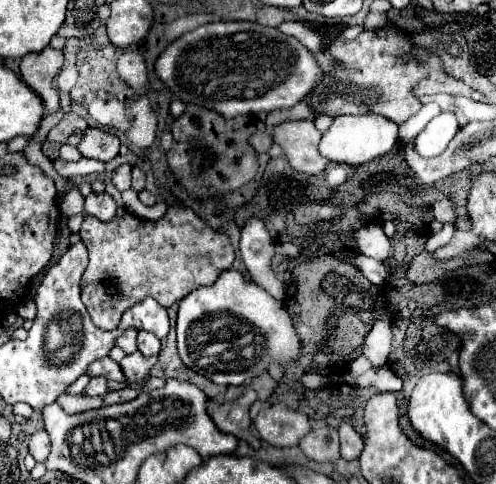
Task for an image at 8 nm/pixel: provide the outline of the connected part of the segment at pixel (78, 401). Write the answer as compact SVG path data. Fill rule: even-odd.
M62 393L56 399L64 411L68 413L82 413L82 411L90 411L90 409L98 409L102 405L102 397L88 397L88 395L70 395L70 393Z

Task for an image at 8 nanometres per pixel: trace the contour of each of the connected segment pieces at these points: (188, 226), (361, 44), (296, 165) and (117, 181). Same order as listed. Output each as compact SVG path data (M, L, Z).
M178 205L168 208L166 215L158 221L140 219L126 207L118 207L116 217L110 221L100 221L86 215L80 229L80 239L90 253L90 263L82 275L82 301L100 329L116 329L124 311L144 297L154 297L168 309L174 301L184 299L194 289L212 285L220 271L230 269L234 263L234 247L230 245L230 239L224 233L214 231L192 209Z
M396 27L382 29L364 29L356 39L334 39L328 47L328 53L334 59L334 69L326 71L318 87L306 97L306 103L318 115L362 115L376 113L394 123L404 123L414 115L422 103L414 95L414 85L428 77L428 71L406 59L404 55L414 51L414 43L406 31Z
M286 121L272 129L272 141L284 149L284 155L292 169L318 175L328 161L318 153L318 141L322 133L314 127L314 121Z
M120 165L112 173L112 183L118 191L126 191L130 187L130 171L132 171L132 165Z

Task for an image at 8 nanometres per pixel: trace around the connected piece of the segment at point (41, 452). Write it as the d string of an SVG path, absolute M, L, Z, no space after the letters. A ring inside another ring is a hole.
M44 429L30 435L28 451L38 463L44 463L44 459L48 457L48 451L50 451L50 439L48 439L48 433Z

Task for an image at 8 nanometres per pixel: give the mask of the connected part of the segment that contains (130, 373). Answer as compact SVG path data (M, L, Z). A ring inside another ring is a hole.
M134 351L132 355L126 355L120 361L120 367L122 367L124 377L126 377L128 383L140 383L148 377L154 363L156 363L156 357L144 357L138 351Z

